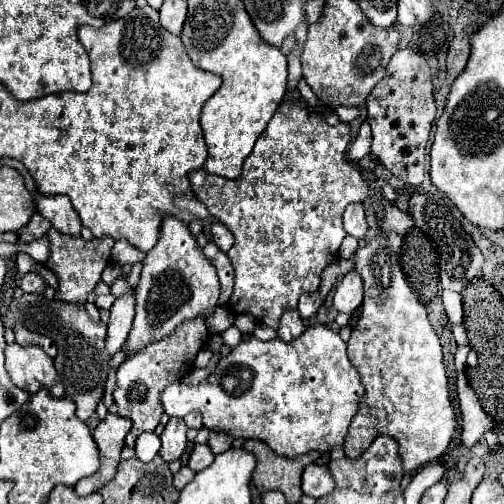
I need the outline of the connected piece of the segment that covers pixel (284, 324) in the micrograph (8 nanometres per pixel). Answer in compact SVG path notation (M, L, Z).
M288 309L286 313L282 313L280 317L280 327L278 327L278 337L282 341L292 341L294 337L302 335L304 331L304 323L302 323L302 317L298 315L296 309Z

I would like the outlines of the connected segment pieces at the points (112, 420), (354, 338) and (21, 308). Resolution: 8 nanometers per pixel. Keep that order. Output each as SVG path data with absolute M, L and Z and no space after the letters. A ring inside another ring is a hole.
M108 413L98 423L92 435L100 449L100 469L94 475L84 477L76 483L74 489L78 495L90 495L98 491L102 485L106 485L116 475L120 451L124 447L124 437L128 435L130 427L132 427L132 421L128 417L118 417L114 413Z
M382 231L366 245L358 247L356 271L364 281L364 301L362 315L356 321L356 327L348 341L348 359L358 369L364 385L364 399L354 415L350 431L344 441L344 451L350 459L362 455L378 435L394 437L400 445L400 457L404 471L416 471L418 467L436 461L450 445L450 439L456 431L456 415L450 403L446 369L442 363L442 345L436 331L428 321L428 311L412 291L404 273L400 271L398 255L402 247L402 237L394 231Z
M24 293L20 299L12 299L6 313L2 315L2 323L6 327L14 327L16 321L24 325L30 331L48 335L54 345L58 347L58 355L54 357L56 371L64 383L66 395L76 403L78 407L78 417L86 421L94 411L96 405L102 397L106 375L110 371L110 357L104 349L104 339L106 339L106 325L102 321L94 323L86 309L80 309L74 303L64 303L64 301L52 301L46 299L44 295L36 293Z

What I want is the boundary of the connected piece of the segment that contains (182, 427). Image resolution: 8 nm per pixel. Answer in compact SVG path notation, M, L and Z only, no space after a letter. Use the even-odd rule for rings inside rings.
M170 419L170 423L164 427L164 433L160 435L162 441L162 449L160 449L160 457L166 463L172 463L176 459L180 459L180 455L186 449L186 423L182 423L180 419Z

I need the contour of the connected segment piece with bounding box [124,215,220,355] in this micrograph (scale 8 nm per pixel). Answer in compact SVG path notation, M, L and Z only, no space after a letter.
M166 217L158 243L146 253L140 283L136 287L136 317L124 345L126 355L142 351L146 345L170 335L176 325L192 317L210 317L218 307L220 283L216 269L202 255L188 225L176 217Z

